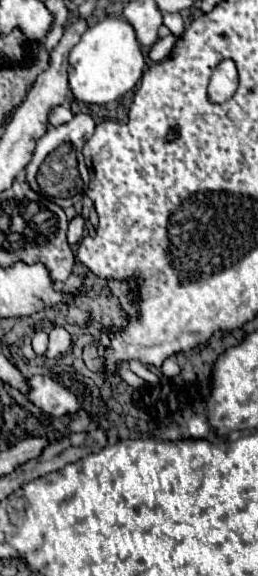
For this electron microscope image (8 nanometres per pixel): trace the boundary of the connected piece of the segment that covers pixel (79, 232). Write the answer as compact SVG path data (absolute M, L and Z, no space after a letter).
M77 215L71 223L69 223L69 231L67 231L67 243L71 247L75 247L83 237L83 217Z

